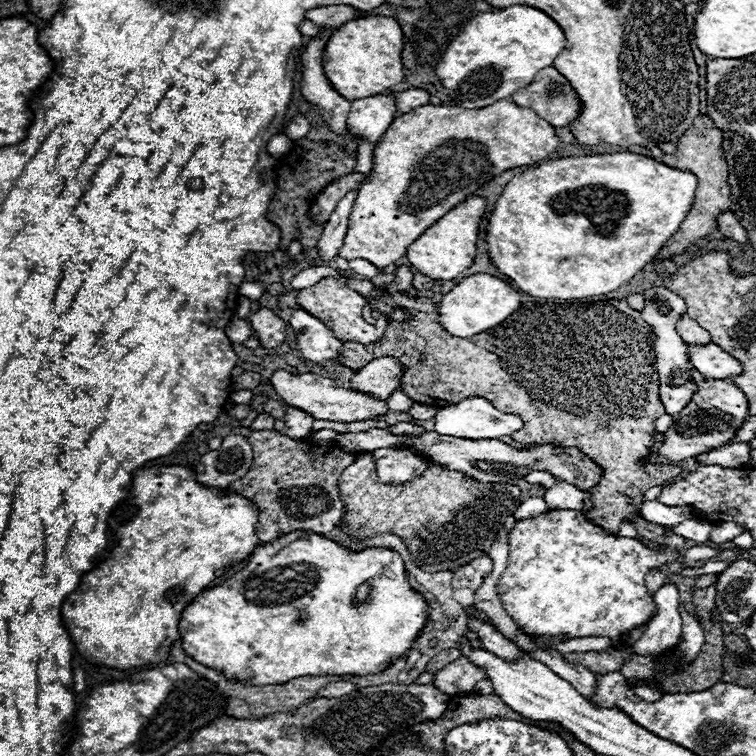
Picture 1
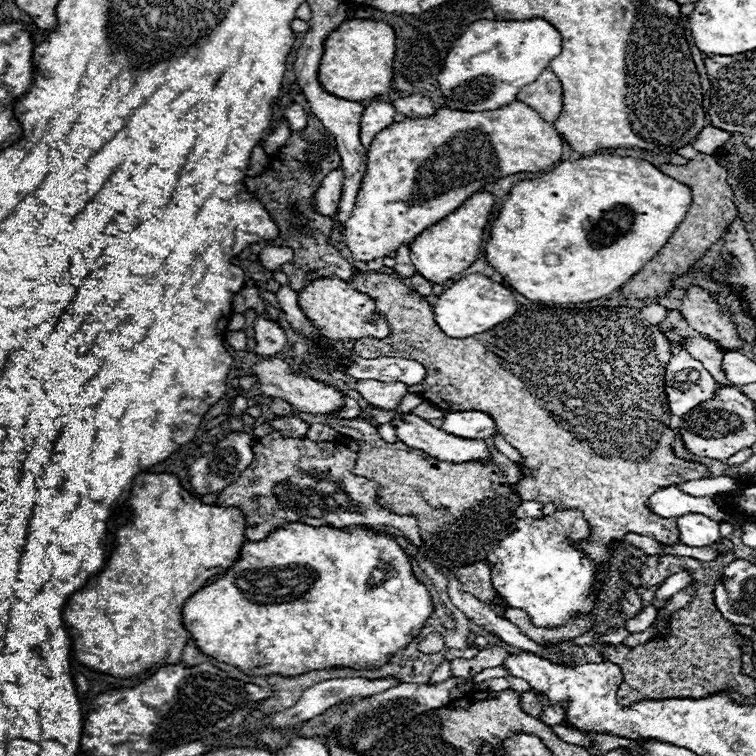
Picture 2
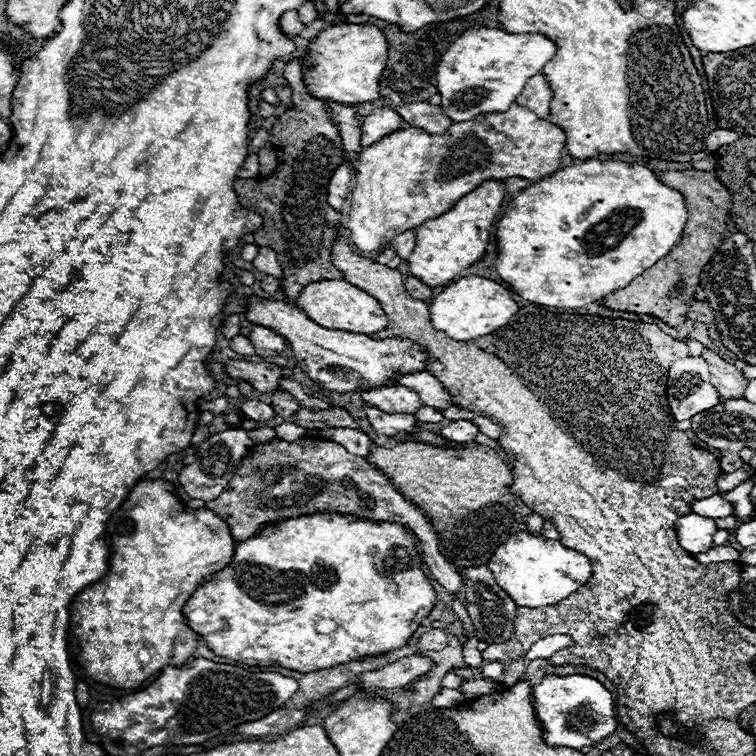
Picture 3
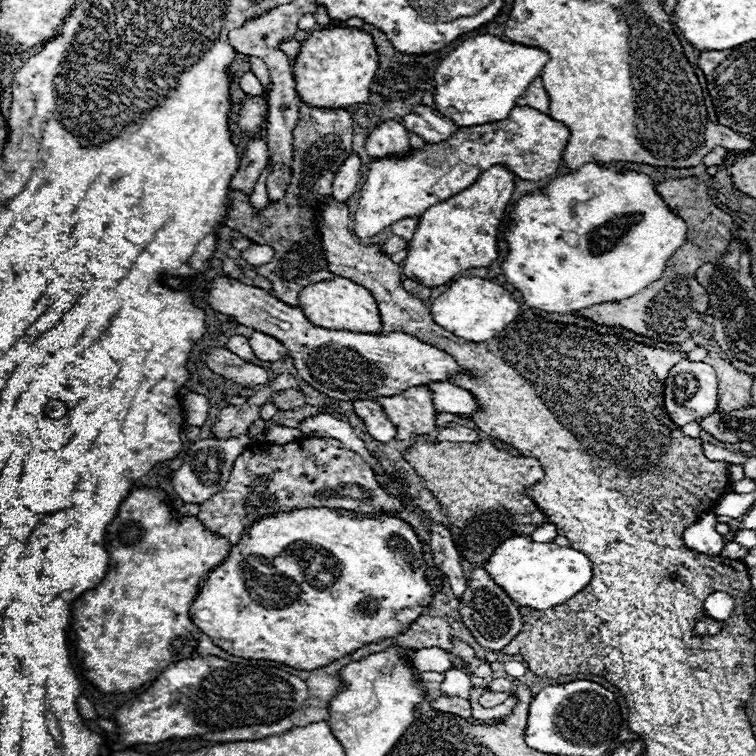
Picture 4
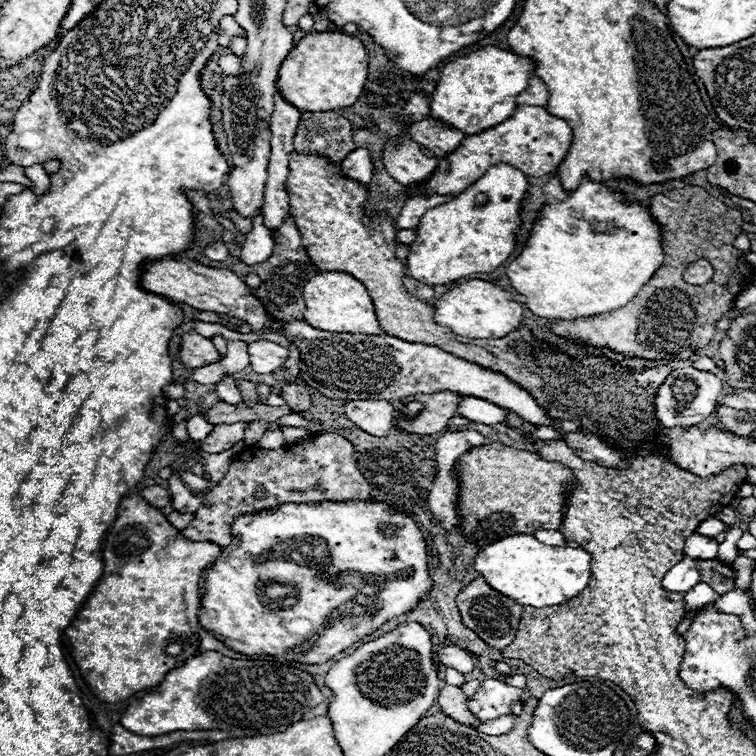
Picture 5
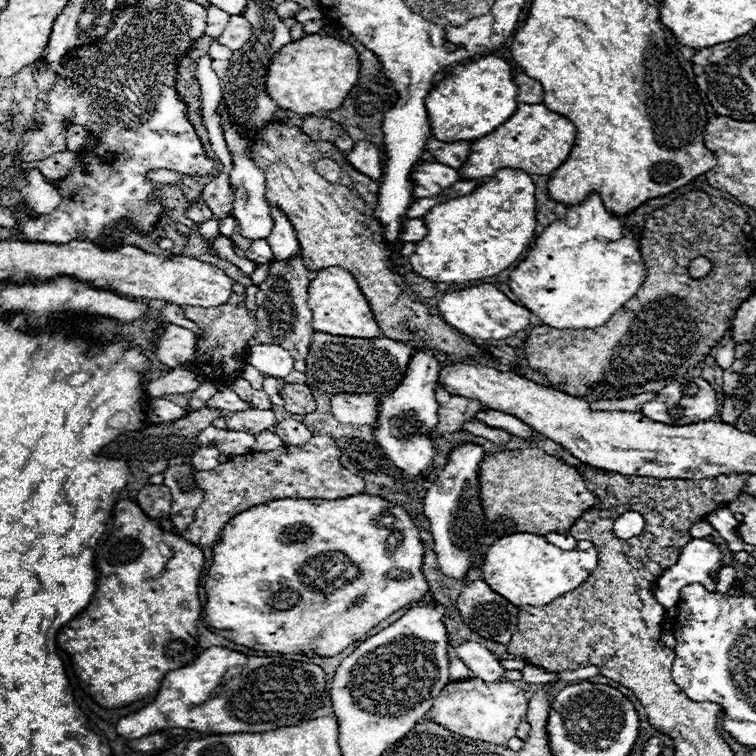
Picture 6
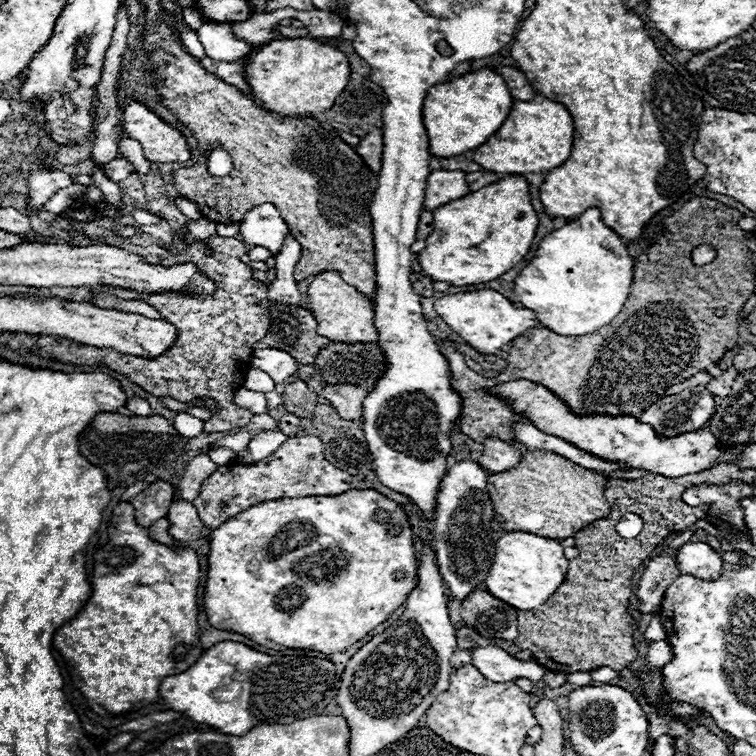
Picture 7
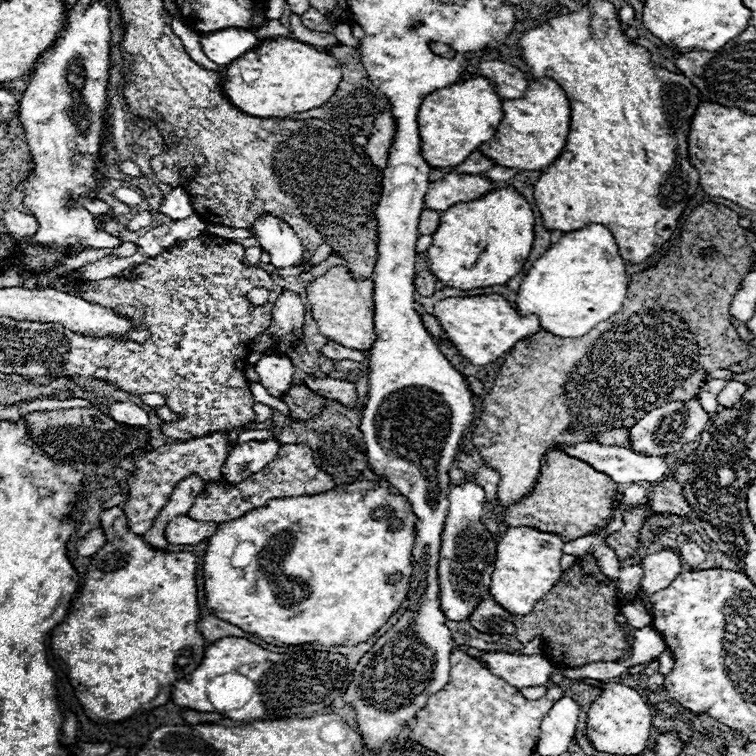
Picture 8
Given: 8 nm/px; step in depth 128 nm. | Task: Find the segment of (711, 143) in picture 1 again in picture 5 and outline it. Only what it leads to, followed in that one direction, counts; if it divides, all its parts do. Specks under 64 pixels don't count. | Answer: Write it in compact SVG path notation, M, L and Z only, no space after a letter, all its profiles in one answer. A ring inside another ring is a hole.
M686 186L686 188L682 188L682 190L670 190L670 192L666 192L666 194L654 196L654 198L652 198L652 204L650 204L650 216L660 224L660 236L662 236L662 248L664 248L664 264L658 268L658 272L652 276L652 280L648 280L648 284L644 284L644 288L638 292L638 296L636 296L632 302L628 302L624 308L620 308L620 310L616 310L616 312L602 314L602 316L594 316L594 318L556 320L556 322L552 322L552 324L550 324L550 330L552 330L556 336L560 336L560 338L564 338L564 340L570 340L570 342L576 342L576 344L582 344L582 346L608 348L608 350L612 350L612 352L624 356L624 358L630 358L630 356L632 356L632 358L644 358L644 360L652 360L652 362L656 362L656 360L684 360L684 362L686 362L686 360L690 360L690 358L696 354L696 350L700 350L700 348L704 348L704 346L710 344L710 340L714 338L714 332L716 332L714 322L718 322L720 318L724 318L726 312L730 312L730 308L732 308L732 304L734 304L734 296L736 296L738 292L742 292L748 284L752 284L752 280L754 280L754 272L752 272L750 264L746 262L744 254L742 254L738 248L734 248L734 240L736 240L736 236L742 232L742 224L744 224L742 212L736 210L736 208L730 208L730 206L726 206L724 202L720 202L718 198L710 196L704 188ZM698 258L708 258L708 260L710 260L710 264L712 264L714 270L716 270L716 278L712 278L712 282L710 282L710 284L704 284L704 286L690 286L690 284L684 282L682 274L684 274L686 266L688 266L690 262L698 260Z

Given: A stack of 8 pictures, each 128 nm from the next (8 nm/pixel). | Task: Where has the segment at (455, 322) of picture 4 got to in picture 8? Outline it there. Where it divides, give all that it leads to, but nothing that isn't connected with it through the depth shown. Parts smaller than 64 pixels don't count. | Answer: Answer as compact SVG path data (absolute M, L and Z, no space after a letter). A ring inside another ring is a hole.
M498 294L446 298L434 306L434 316L446 332L446 340L450 342L450 346L454 346L458 354L474 366L486 366L498 360L510 348L514 348L516 342L526 340L542 330L540 320L536 316L520 316L512 308L512 304Z

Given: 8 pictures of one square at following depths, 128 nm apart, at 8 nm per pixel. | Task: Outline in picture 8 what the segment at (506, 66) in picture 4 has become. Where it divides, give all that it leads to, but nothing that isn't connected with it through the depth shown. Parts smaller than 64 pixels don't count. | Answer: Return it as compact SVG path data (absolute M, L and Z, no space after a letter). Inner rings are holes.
M482 76L432 92L424 98L418 112L420 150L424 160L428 160L430 168L450 172L452 168L462 164L468 154L478 150L480 144L492 138L502 116L502 98L494 92L492 82L484 80Z

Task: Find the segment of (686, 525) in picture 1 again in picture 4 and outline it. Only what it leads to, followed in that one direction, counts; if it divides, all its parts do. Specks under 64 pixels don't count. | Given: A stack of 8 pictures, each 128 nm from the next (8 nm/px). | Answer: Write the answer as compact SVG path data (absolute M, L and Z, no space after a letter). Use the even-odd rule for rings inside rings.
M704 514L696 524L692 524L682 540L688 548L708 554L708 556L718 556L726 544L726 540L714 530L716 526L716 516L714 514Z

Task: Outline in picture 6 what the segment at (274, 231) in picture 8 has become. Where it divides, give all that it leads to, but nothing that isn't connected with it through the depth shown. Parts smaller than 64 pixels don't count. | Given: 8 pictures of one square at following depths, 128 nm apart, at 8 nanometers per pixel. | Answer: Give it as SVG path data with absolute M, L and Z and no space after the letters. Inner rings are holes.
M230 122L226 126L224 138L226 138L228 150L232 152L232 160L234 160L234 170L230 172L230 184L236 188L236 192L234 192L236 200L234 200L232 216L238 220L240 234L246 240L266 240L270 236L270 230L274 228L274 220L270 216L270 206L266 204L266 198L264 198L264 172L260 172L260 168L246 156L246 148L250 146L250 140L240 138L238 128L236 126L232 128Z

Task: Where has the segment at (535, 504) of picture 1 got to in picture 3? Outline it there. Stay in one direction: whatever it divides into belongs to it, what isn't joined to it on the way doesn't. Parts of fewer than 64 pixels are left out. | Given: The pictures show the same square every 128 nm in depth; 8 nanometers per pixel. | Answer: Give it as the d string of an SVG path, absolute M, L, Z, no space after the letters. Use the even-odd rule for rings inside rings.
M530 514L526 518L526 526L528 526L528 532L534 534L534 536L540 536L542 534L542 528L544 528L544 518L540 514Z

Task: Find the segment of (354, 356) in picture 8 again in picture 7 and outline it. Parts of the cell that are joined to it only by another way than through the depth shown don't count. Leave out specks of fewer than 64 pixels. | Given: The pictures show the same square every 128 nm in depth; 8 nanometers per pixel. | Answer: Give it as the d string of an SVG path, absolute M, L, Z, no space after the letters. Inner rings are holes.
M272 304L272 308L272 328L254 348L284 348L298 364L312 364L318 352L330 344L328 338L316 332L314 316L294 306Z

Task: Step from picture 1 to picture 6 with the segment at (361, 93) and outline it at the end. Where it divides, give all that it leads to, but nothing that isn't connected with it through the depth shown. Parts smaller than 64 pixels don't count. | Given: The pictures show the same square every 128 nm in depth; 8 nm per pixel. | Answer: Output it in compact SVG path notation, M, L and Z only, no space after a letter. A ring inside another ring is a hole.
M308 34L286 44L272 58L272 64L268 64L266 92L278 108L292 114L320 114L324 110L336 110L358 80L358 66L358 54L350 44L332 36Z

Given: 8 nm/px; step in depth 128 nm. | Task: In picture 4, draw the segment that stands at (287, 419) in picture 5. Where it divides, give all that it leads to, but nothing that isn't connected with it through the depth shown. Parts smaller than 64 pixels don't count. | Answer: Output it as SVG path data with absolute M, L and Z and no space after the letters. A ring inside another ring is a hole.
M318 414L318 416L310 416L308 420L302 420L298 426L300 434L304 438L338 438L346 448L354 450L356 454L360 454L362 458L368 460L368 464L372 464L372 468L376 468L376 472L382 472L382 466L376 466L376 460L370 456L368 448L364 446L364 442L354 434L354 428L348 422L342 422L330 414Z

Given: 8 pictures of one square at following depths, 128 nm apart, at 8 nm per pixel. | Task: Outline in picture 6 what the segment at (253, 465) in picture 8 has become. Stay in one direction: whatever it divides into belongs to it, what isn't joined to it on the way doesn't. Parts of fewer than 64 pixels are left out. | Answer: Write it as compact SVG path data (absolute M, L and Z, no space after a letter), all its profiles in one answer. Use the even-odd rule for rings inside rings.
M264 430L264 432L260 432L260 434L256 436L256 444L252 446L252 450L254 450L254 452L268 452L268 450L276 450L276 448L280 448L280 446L284 446L284 442L282 442L274 432Z

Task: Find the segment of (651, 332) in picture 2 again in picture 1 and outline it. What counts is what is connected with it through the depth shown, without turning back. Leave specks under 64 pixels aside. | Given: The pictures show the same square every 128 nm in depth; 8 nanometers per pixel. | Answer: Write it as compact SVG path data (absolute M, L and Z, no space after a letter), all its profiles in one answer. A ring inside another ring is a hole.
M374 286L370 296L370 308L382 312L386 316L388 328L378 342L344 344L344 360L342 364L360 370L364 364L390 356L400 360L406 366L406 372L400 380L400 388L414 402L422 402L440 408L456 404L466 396L484 396L496 410L504 414L516 414L524 420L520 432L512 434L512 440L520 442L524 448L540 446L540 444L560 444L560 448L578 448L604 468L600 484L590 488L590 518L596 526L604 528L610 534L618 534L622 522L634 522L640 516L640 504L644 502L644 494L648 488L658 486L662 482L670 482L682 476L680 466L654 464L648 458L652 456L652 448L658 442L658 432L654 428L654 420L664 412L664 404L658 394L658 372L654 368L656 354L654 342L656 336L650 324L644 322L640 312L632 310L626 300L536 300L524 302L520 308L508 316L508 320L500 322L496 328L476 334L472 338L456 338L450 336L438 320L436 304L428 302L430 298L410 298L406 294L388 296L386 290ZM404 308L412 318L410 322L392 320L392 310Z

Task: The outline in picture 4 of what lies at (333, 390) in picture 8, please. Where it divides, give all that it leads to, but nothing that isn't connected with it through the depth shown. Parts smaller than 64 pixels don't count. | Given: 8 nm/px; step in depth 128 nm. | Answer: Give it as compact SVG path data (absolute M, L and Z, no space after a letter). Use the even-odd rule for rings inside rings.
M356 400L356 416L366 424L366 432L380 442L390 442L396 436L396 426L388 420L384 408L374 400Z

